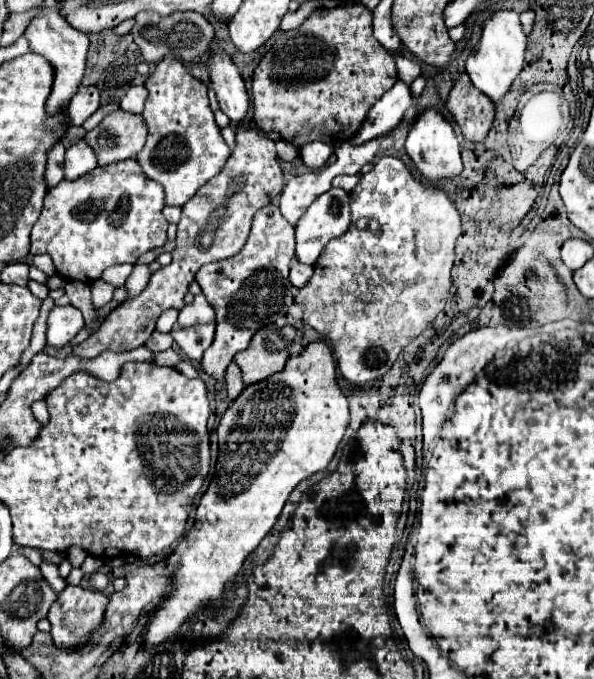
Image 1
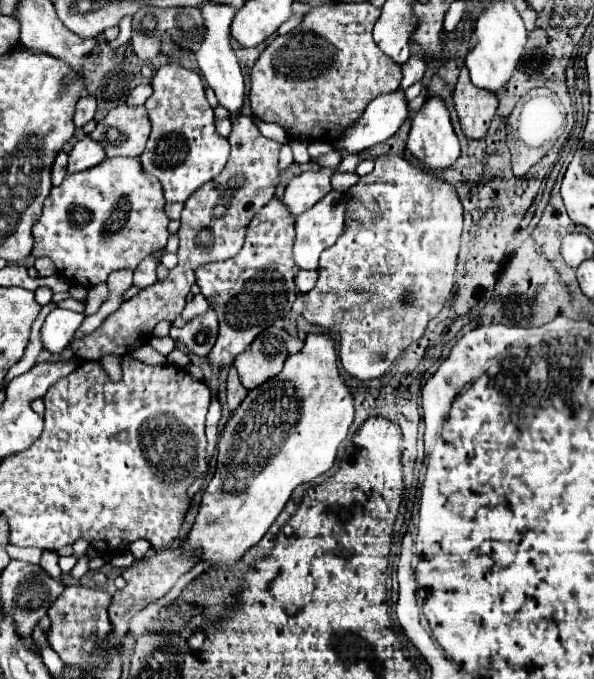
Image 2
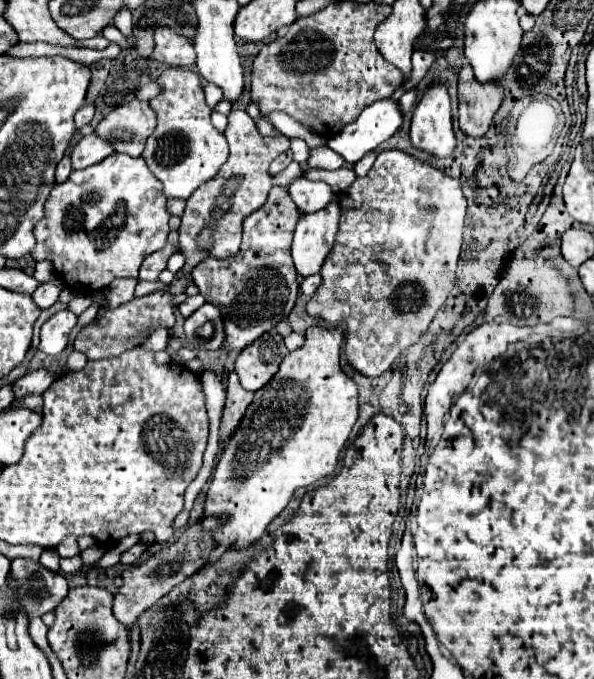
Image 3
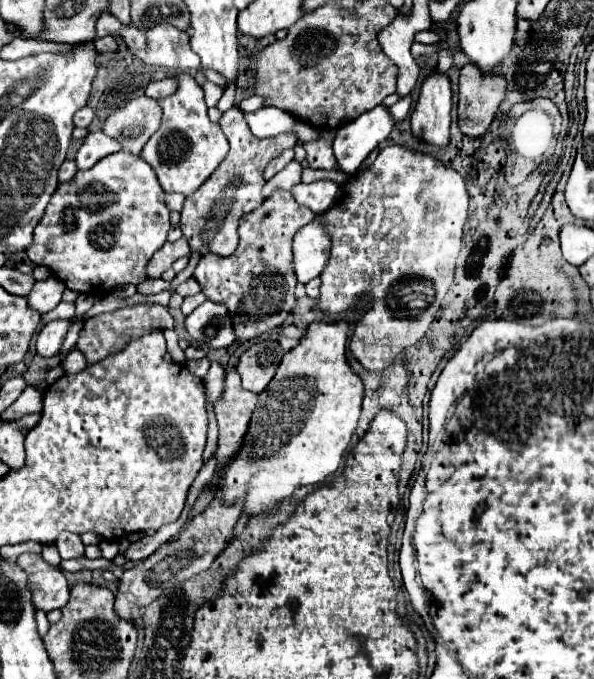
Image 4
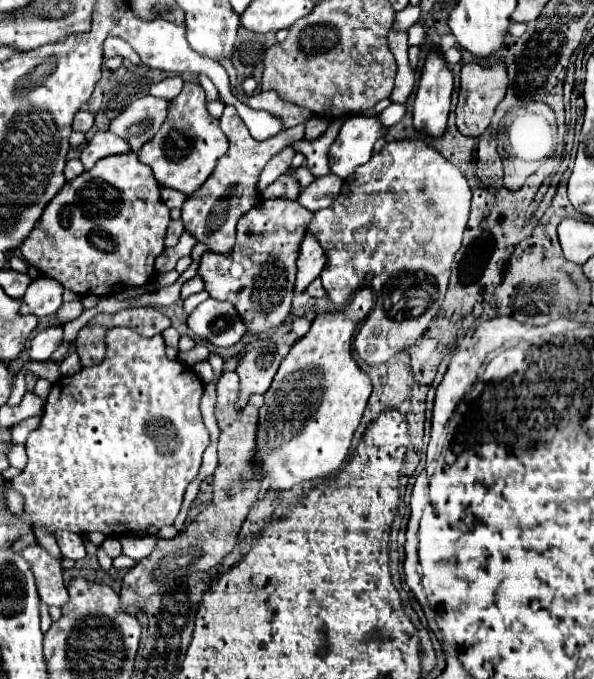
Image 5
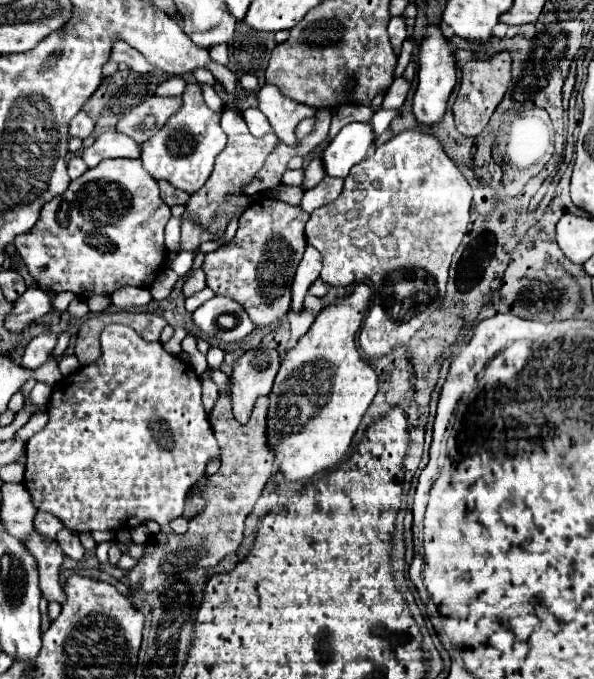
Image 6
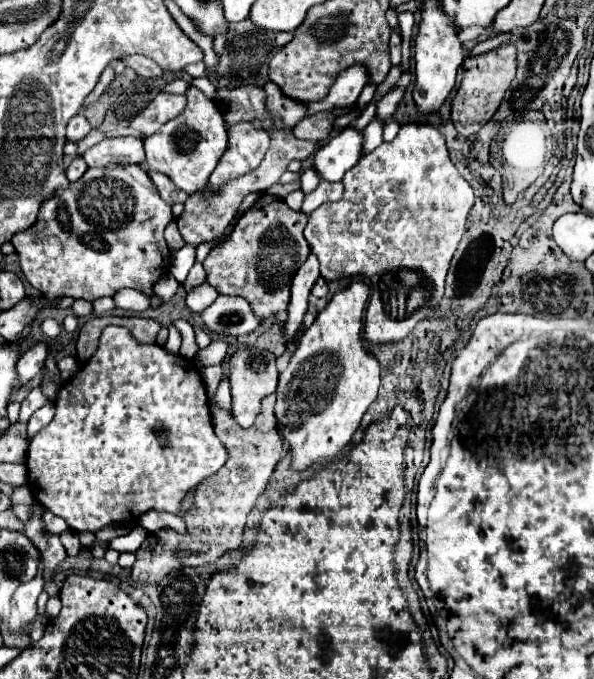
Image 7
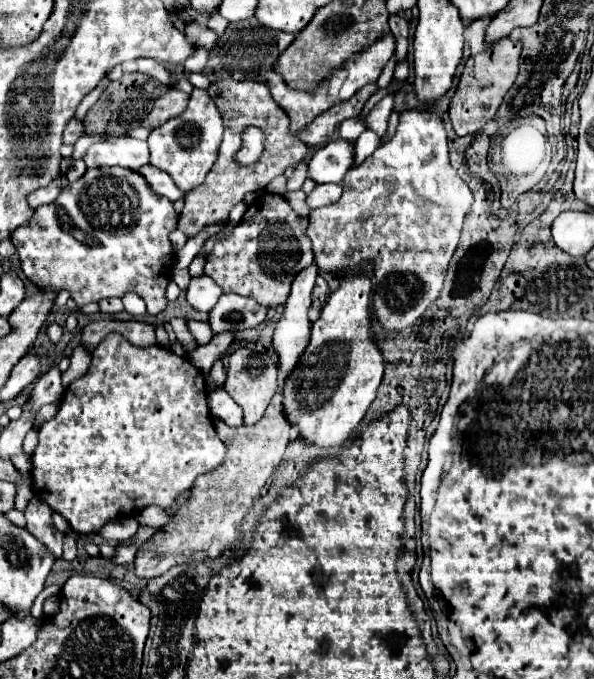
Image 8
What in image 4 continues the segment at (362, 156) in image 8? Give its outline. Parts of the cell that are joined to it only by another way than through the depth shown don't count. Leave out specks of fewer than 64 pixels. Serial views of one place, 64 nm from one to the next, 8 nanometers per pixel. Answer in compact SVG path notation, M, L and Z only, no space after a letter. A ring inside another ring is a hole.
M408 94L406 98L400 98L394 106L390 106L390 114L394 116L394 120L396 120L396 122L400 122L400 120L404 120L404 118L408 116L410 106L412 106L412 96Z

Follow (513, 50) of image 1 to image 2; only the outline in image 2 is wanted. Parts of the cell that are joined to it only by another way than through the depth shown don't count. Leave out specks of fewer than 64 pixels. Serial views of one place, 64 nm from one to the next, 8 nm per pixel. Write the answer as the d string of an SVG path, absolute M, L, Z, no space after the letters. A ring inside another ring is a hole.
M496 2L488 6L476 22L476 30L470 38L470 50L466 56L466 68L470 70L472 84L492 94L498 94L512 78L516 64L522 58L524 44L526 44L526 28L512 2Z

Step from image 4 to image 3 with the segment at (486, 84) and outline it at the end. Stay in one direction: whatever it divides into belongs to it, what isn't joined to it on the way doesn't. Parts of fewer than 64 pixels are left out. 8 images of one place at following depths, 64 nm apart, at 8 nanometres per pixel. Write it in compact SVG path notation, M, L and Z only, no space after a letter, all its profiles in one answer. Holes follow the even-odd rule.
M466 64L458 74L458 114L460 128L472 138L488 132L492 118L502 102L502 88L496 84L478 84L472 68Z

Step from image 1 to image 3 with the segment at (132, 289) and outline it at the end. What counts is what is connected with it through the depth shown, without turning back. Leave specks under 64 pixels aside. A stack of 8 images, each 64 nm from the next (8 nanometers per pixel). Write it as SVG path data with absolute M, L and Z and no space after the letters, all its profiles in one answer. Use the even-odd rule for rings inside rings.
M168 242L162 250L154 252L152 256L148 256L148 258L142 262L142 266L140 266L138 280L156 282L156 280L158 280L158 274L166 268L166 262L168 262L170 254L174 254L174 252L178 252L178 250L180 250L180 248L176 248L176 246L172 246L172 244Z

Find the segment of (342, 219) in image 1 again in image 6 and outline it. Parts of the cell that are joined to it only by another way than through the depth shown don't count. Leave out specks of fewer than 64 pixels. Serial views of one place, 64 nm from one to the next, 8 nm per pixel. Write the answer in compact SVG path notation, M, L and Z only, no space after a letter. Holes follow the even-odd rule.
M308 244L306 252L298 264L294 284L292 284L292 310L296 310L296 312L302 310L304 296L306 296L310 284L320 276L320 270L322 270L322 256L320 256L320 252L316 252L316 248L312 248Z

